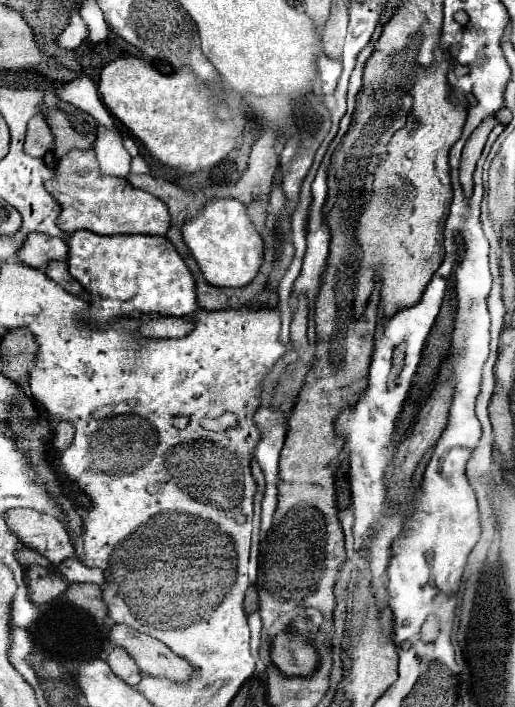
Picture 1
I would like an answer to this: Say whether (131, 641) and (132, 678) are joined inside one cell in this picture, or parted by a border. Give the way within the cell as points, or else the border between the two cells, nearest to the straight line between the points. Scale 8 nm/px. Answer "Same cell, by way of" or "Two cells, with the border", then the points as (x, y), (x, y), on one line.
Two cells, with the border (112, 648), (122, 648), (123, 650), (126, 650), (127, 654), (136, 662), (138, 669), (141, 671), (141, 674)

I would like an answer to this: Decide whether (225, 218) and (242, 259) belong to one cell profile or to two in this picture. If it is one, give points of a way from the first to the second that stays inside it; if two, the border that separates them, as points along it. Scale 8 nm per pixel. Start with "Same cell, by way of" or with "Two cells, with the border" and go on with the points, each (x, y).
Same cell, by way of (230, 240)

